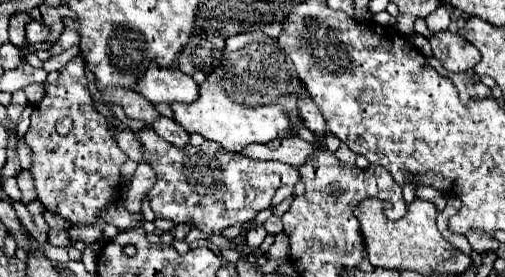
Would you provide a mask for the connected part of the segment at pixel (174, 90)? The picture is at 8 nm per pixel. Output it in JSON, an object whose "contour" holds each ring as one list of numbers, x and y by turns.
{"contour":[[157,63,149,65,143,77,137,79,135,91,143,95,149,103,191,103,197,99,197,83,181,73,177,67,161,67]]}

